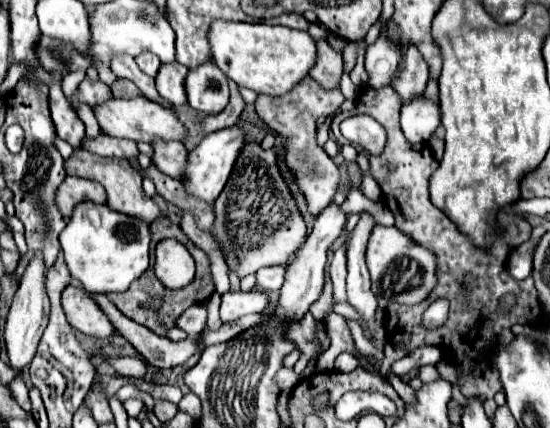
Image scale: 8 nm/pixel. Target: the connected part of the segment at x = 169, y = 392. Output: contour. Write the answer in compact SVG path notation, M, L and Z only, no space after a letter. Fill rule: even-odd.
M143 382L142 384L137 386L137 389L141 392L149 393L154 400L158 399L166 399L169 400L171 398L171 402L175 402L175 404L179 404L181 402L181 398L183 398L183 392L177 388L177 386L160 385L160 384L149 384Z

